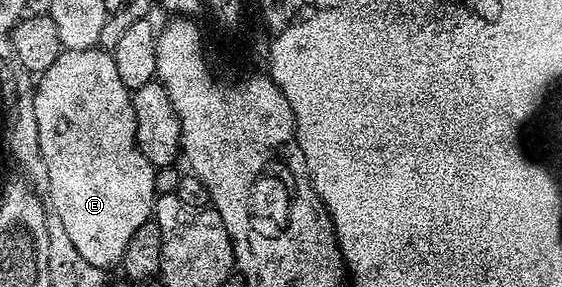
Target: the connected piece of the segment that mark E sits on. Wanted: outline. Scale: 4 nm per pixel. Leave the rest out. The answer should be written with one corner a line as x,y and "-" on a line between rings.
99,46
81,51
61,50
60,56
39,76
35,84
34,116
37,118
38,141
40,142
41,155
45,159
47,172
49,173
49,185
46,198
52,202
51,210
56,213
62,226
66,229
67,236
74,243
78,253
94,267
109,269
123,260
126,253
126,245
130,245
130,237
138,233
143,223
149,222
154,211
154,204
158,198
154,189
154,177
156,168
150,161
146,161
144,154
136,147
136,122
134,121
134,109
132,108
132,96
126,85
122,85
122,77
118,77
118,65
114,65
114,57
111,51
101,50

